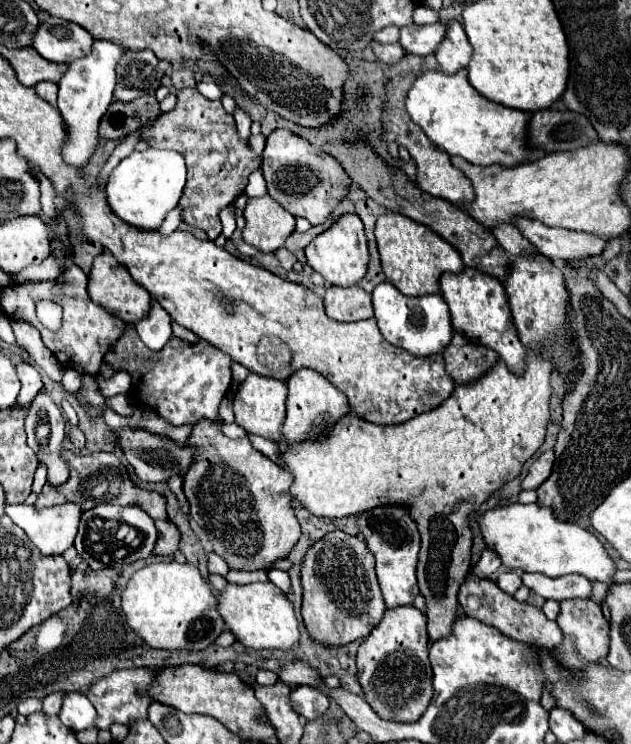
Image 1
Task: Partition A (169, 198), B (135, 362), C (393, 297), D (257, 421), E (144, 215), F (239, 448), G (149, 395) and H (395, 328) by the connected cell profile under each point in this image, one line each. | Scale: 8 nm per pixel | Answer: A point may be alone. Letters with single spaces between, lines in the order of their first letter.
A E
B G
C H
D
F

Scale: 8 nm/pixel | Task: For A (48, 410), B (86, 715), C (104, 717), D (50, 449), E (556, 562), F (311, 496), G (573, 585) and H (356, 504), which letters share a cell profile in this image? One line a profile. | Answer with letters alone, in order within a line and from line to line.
A D
B
C
E
F H
G

